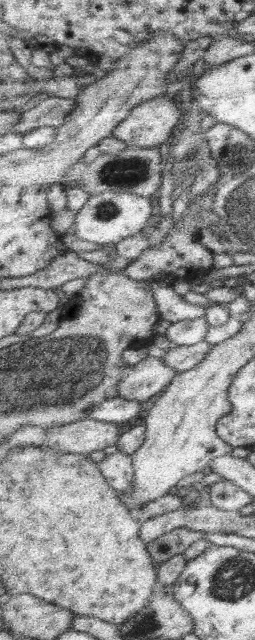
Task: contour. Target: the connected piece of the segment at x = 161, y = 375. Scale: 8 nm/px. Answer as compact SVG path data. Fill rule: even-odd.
M147 356L130 366L120 381L120 398L146 402L156 393L164 392L178 377L178 372L163 358Z

